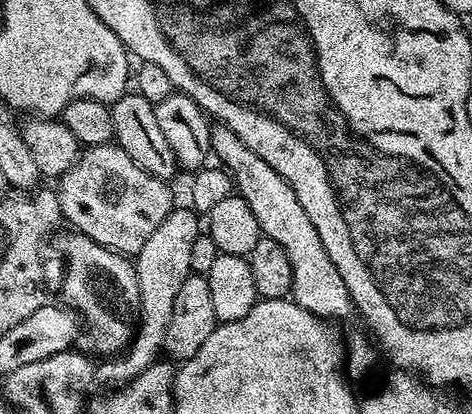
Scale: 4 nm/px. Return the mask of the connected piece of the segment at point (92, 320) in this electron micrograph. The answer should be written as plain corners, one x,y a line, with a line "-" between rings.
72,231
71,236
63,240
63,256
67,259
67,269
63,272
63,300
66,307
74,310
85,331
82,333
82,343
86,351
91,354
100,352
100,357
110,358
122,353
131,339
135,337
135,330
139,318
139,283
135,273
134,263
121,252
114,252
97,242
93,242
88,236
82,236
77,231

